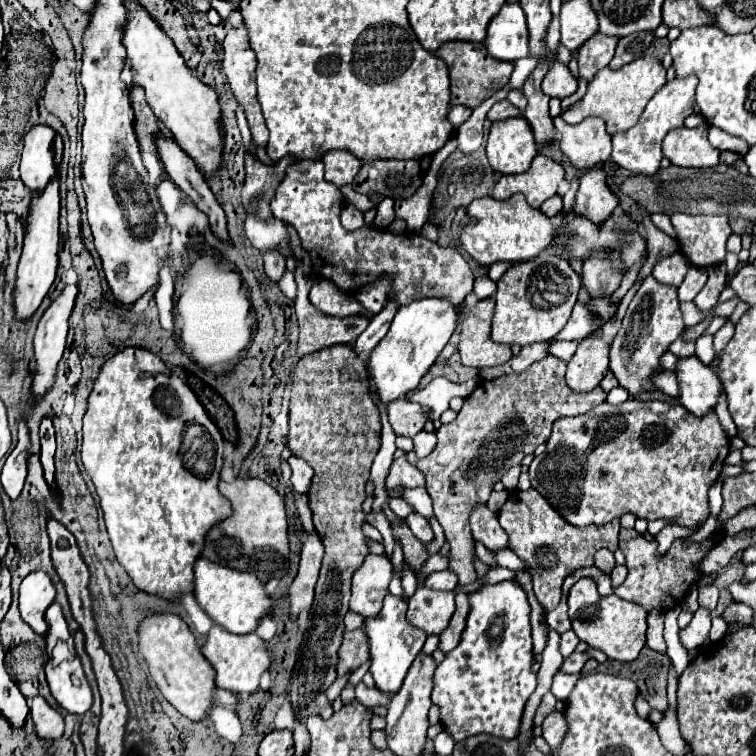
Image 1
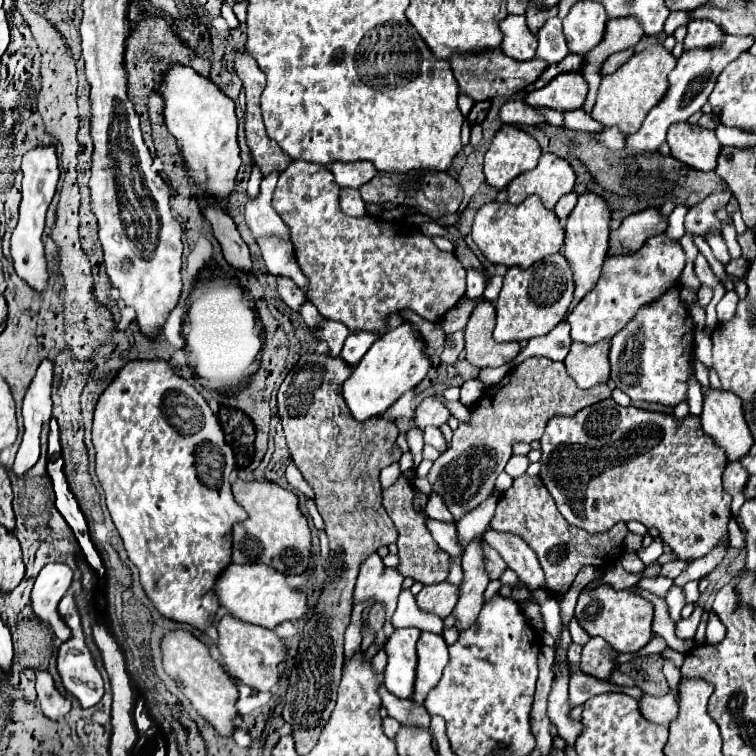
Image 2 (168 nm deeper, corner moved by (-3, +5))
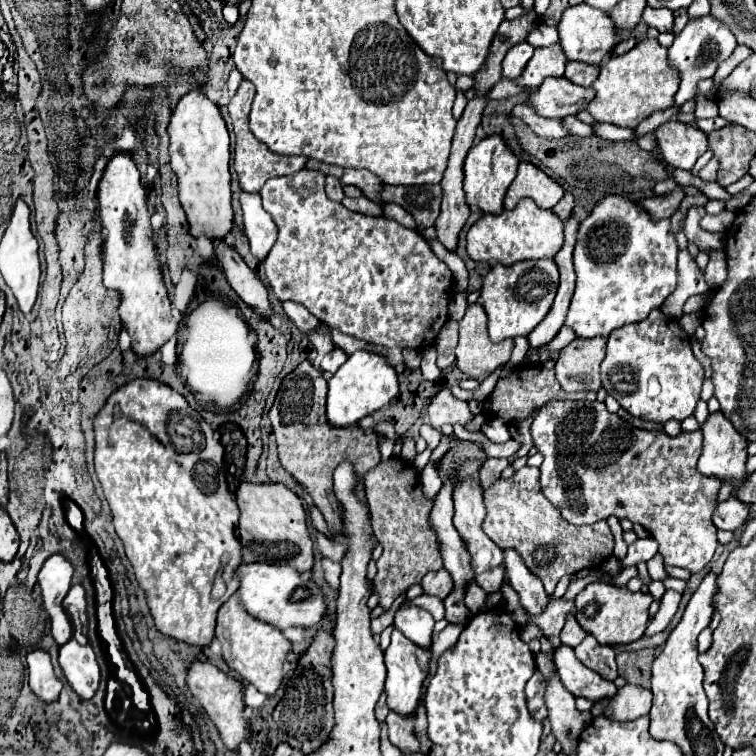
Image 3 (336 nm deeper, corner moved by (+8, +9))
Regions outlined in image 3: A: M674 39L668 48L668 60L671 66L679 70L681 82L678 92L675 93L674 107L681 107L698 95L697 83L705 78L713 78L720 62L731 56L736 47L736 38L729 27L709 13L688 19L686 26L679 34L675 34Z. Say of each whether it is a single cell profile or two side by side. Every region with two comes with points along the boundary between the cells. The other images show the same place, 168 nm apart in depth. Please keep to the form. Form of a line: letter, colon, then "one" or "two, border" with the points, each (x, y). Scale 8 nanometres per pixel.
A: one

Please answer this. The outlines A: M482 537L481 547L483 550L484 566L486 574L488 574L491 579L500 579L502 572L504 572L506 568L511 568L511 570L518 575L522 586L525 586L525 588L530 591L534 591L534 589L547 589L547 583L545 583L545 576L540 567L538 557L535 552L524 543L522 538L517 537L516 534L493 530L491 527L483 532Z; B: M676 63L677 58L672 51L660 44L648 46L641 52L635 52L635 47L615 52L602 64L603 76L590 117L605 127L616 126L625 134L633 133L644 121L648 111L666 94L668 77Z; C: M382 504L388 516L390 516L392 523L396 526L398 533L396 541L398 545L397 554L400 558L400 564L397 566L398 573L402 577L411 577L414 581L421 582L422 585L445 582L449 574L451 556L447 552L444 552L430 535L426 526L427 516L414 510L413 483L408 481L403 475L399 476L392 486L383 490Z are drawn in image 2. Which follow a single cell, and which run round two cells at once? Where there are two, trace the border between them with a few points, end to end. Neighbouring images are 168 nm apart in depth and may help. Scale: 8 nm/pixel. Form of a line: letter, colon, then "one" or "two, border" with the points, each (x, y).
A: two, border (483, 541), (497, 552), (507, 567)
B: two, border (635, 53), (612, 73), (603, 75)
C: one

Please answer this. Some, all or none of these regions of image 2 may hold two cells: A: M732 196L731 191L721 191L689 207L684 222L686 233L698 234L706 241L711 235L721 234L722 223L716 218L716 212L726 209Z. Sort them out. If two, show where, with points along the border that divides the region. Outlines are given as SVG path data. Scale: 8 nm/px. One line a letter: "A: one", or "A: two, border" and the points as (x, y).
A: one

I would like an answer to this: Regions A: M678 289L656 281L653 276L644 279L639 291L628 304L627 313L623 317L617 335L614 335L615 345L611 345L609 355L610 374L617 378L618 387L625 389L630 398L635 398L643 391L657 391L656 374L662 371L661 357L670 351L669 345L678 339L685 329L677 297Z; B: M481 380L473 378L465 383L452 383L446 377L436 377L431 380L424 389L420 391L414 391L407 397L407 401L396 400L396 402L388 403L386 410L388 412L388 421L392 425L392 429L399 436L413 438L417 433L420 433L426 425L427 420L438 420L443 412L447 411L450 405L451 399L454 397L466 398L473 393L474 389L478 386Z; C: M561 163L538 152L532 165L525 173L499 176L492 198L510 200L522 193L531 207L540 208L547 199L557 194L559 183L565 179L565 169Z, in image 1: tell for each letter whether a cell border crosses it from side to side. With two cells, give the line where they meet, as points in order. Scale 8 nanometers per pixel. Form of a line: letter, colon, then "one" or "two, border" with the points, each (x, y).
A: one
B: two, border (407, 401), (416, 401), (430, 418)
C: one

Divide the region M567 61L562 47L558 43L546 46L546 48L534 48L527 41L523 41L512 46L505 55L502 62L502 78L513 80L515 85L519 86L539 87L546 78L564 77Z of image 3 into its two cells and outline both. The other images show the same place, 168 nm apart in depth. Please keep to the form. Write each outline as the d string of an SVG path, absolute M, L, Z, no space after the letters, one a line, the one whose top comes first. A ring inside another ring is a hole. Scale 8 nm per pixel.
M527 41L512 46L502 62L502 78L513 81L520 78L527 67L527 63L532 58L534 50L535 48L529 45Z
M558 43L546 46L546 48L535 48L525 71L514 83L525 87L539 87L546 78L562 78L567 61Z

